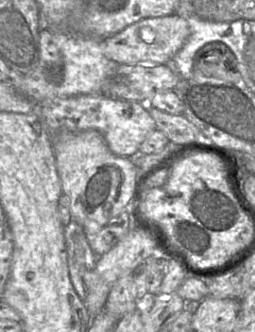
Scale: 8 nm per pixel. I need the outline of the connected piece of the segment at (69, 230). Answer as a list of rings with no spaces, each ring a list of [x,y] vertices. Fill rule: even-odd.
[[[72,220],[64,226],[64,243],[71,283],[80,299],[84,301],[86,289],[82,276],[85,272],[95,269],[98,257],[90,248],[82,226],[76,221]]]

